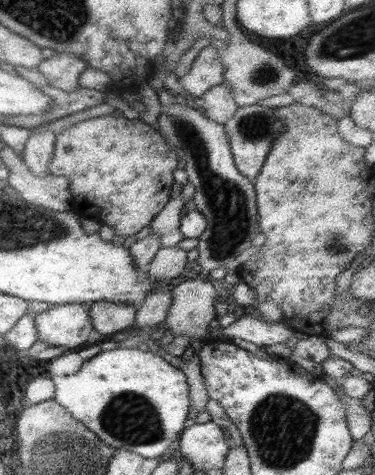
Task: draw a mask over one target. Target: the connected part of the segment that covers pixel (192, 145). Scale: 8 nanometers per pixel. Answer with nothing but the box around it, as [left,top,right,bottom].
[156,103,260,272]

